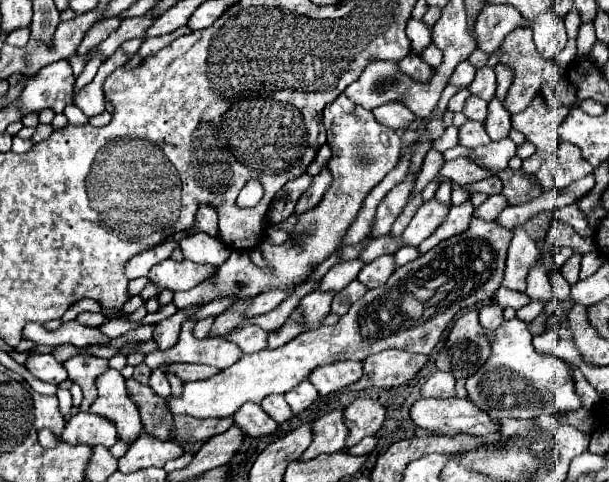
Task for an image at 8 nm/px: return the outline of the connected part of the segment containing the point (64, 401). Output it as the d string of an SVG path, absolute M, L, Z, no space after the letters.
M58 388L56 396L59 401L59 410L62 415L70 413L72 408L72 396L69 390Z

